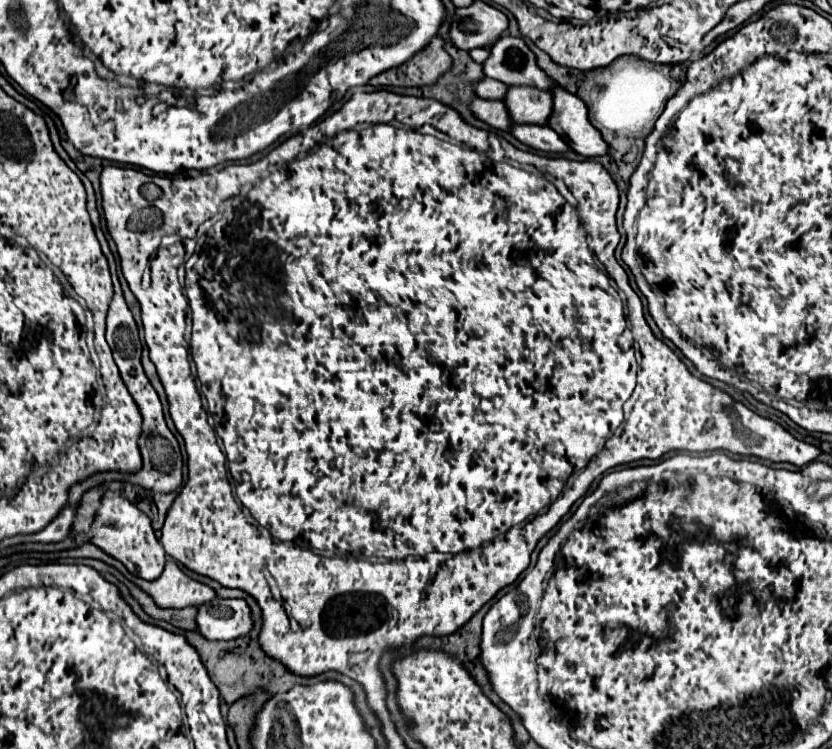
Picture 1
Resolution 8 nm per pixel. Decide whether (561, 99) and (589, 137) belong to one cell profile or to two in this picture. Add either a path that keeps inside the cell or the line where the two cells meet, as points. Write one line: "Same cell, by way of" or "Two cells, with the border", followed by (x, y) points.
Same cell, by way of (579, 118)

